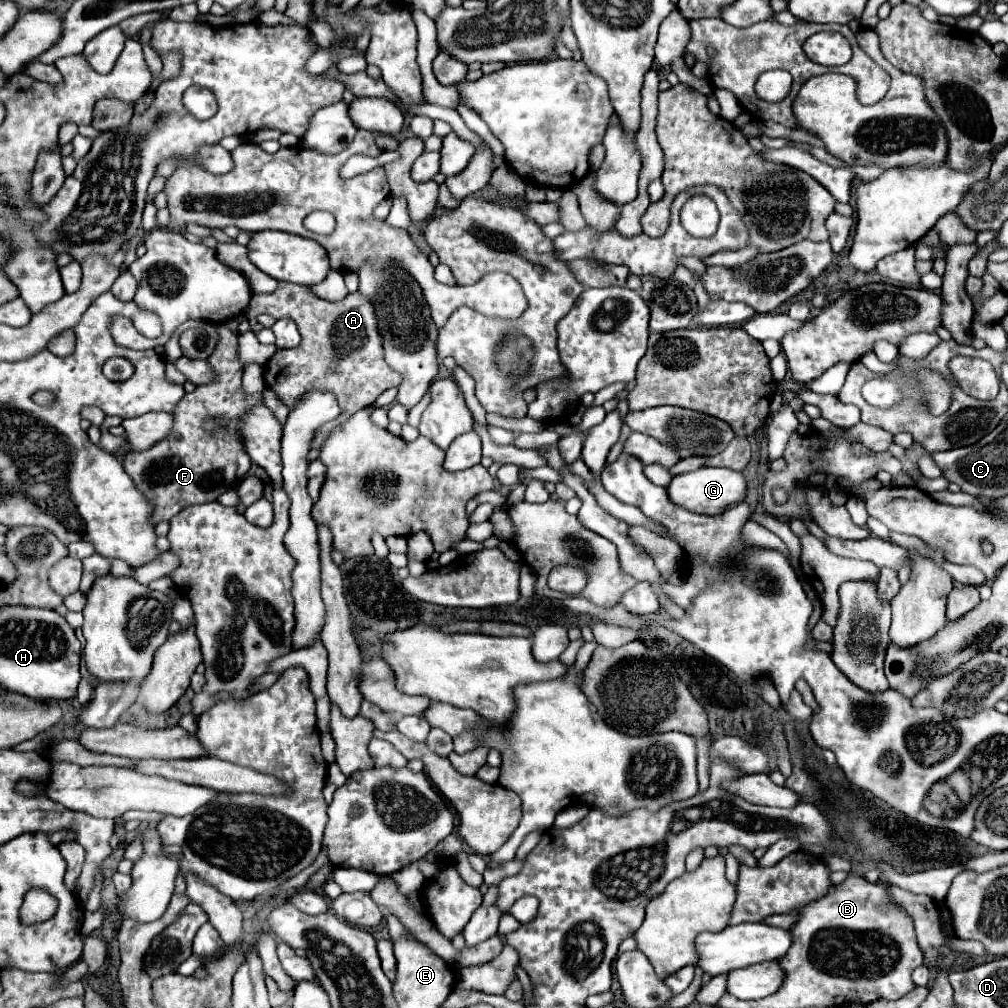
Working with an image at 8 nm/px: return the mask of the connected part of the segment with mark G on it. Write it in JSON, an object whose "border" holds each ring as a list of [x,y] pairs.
{"border":[[[701,467],[691,473],[675,475],[671,479],[671,483],[667,485],[667,495],[675,505],[679,505],[691,513],[719,515],[729,505],[745,499],[745,479],[739,471],[731,471],[731,469],[723,469],[723,467],[721,469],[719,467]]]}

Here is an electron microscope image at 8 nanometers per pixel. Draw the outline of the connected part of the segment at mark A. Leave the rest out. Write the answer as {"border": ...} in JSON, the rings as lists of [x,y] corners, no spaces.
{"border":[[[281,283],[275,293],[255,293],[249,303],[249,317],[269,315],[273,319],[291,317],[301,333],[301,343],[293,349],[277,349],[265,365],[265,383],[275,389],[279,399],[291,409],[295,401],[309,389],[331,391],[341,407],[341,415],[323,425],[315,434],[313,447],[319,449],[329,433],[359,409],[371,407],[375,399],[389,387],[399,387],[399,373],[383,361],[383,339],[379,337],[377,317],[371,301],[359,291],[333,303],[311,293],[307,285]]]}

